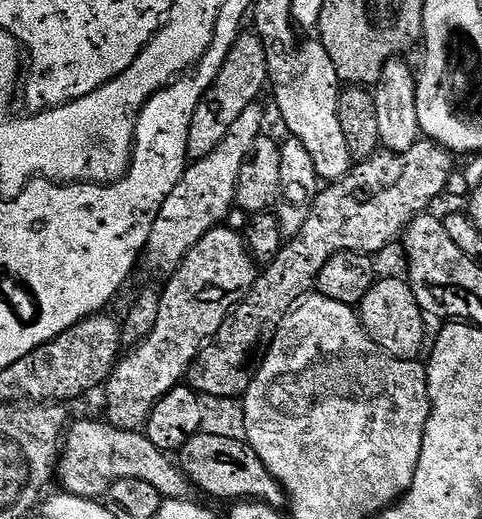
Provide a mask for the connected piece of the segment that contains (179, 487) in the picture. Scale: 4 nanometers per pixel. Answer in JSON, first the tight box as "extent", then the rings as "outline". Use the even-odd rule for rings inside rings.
{"extent":[56,419,192,500],"outline":[[[75,419],[64,437],[62,455],[58,457],[56,480],[61,491],[80,498],[98,500],[116,482],[136,478],[148,482],[167,500],[189,500],[192,496],[190,479],[169,455],[148,442],[145,431],[116,428],[109,422]]]}

